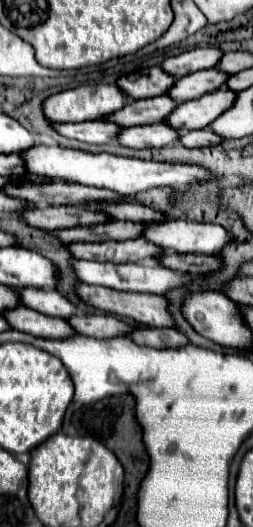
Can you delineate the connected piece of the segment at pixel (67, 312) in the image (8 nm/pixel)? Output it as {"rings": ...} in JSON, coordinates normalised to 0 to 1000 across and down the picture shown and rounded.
{"rings":[[[67,548],[75,560],[91,560],[91,579],[123,583],[154,594],[202,598],[202,602],[249,602],[273,605],[289,598],[304,598],[304,583],[249,564],[233,552],[202,552],[202,548]]]}

